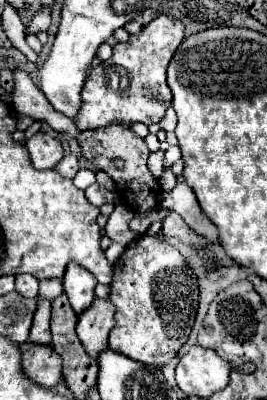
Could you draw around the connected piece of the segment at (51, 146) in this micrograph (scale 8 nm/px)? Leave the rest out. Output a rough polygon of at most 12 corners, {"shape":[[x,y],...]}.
{"shape":[[50,134],[26,140],[32,166],[56,168],[64,156],[60,142]]}

